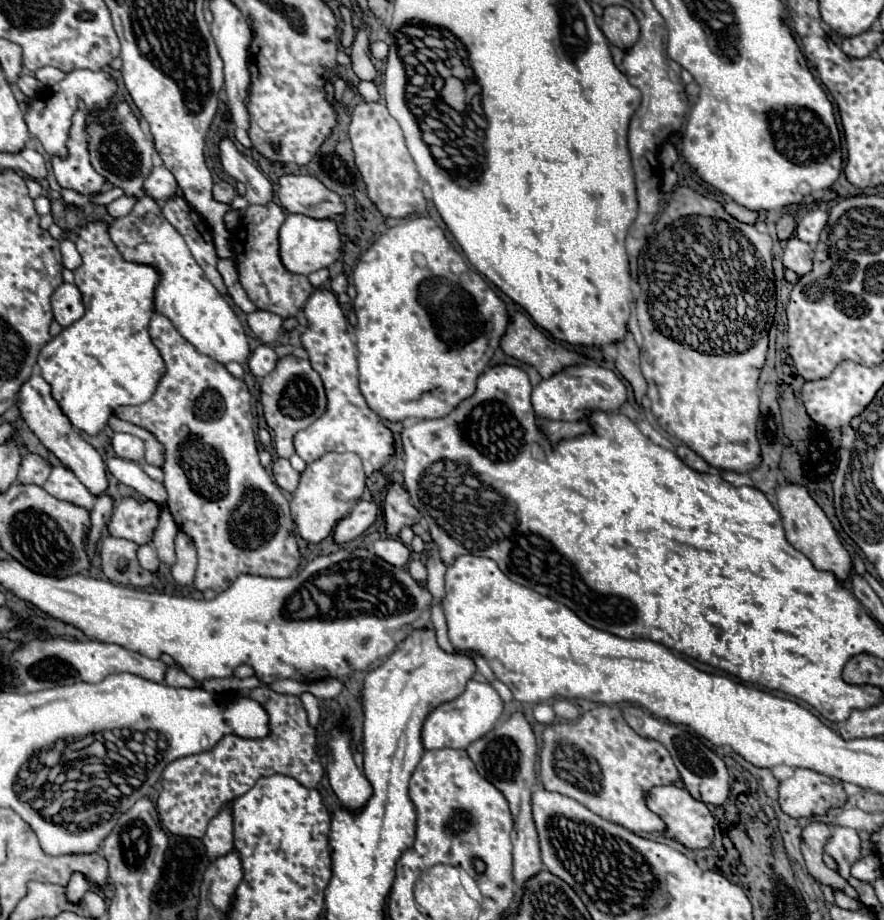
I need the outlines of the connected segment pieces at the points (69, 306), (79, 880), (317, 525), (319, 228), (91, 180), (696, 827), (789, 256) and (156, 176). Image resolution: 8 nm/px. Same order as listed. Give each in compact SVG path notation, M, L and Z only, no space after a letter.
M73 283L59 285L55 289L53 297L51 297L51 305L53 305L55 321L61 327L67 327L67 325L75 323L85 313L85 307L83 307L83 301L81 301L81 293L79 293L79 289Z
M73 873L67 883L67 895L69 895L69 899L79 901L85 895L85 891L89 891L89 887L91 887L91 883L87 881L87 877L83 873Z
M329 451L311 461L301 473L301 481L291 499L291 517L299 537L307 543L321 543L323 539L327 539L333 533L337 521L341 521L351 511L353 499L361 499L363 491L365 473L357 455Z
M287 215L279 231L281 243L281 261L291 273L309 275L323 267L333 265L341 255L341 235L333 219L313 219L307 215Z
M79 105L79 111L73 115L71 137L67 143L69 155L65 159L53 157L53 173L57 183L63 189L73 189L79 193L99 193L105 179L93 169L87 151L87 133L85 133L85 105Z
M679 785L653 787L653 791L647 793L647 807L667 823L665 837L683 843L687 849L703 849L713 843L715 819L707 809L707 805L701 801L695 801L685 787L679 787Z
M789 237L783 253L785 269L795 271L797 275L805 275L811 271L811 261L813 261L813 247L797 237Z
M153 167L143 181L145 193L155 201L165 201L177 193L177 181L167 167Z

